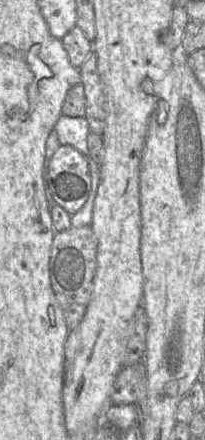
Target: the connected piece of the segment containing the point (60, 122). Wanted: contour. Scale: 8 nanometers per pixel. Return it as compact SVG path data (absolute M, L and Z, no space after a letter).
M61 115L54 125L60 145L69 145L78 150L93 169L98 169L91 158L88 147L87 137L90 132L89 125L85 117L68 117Z

